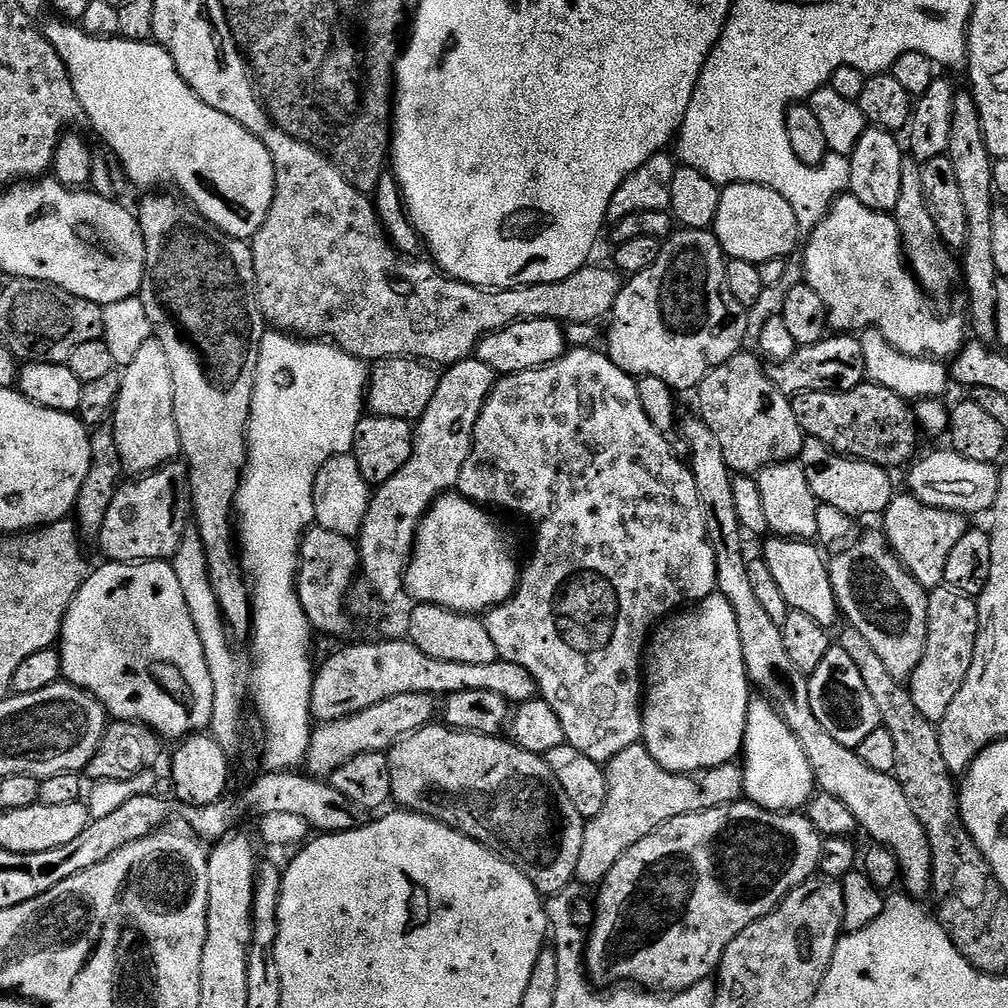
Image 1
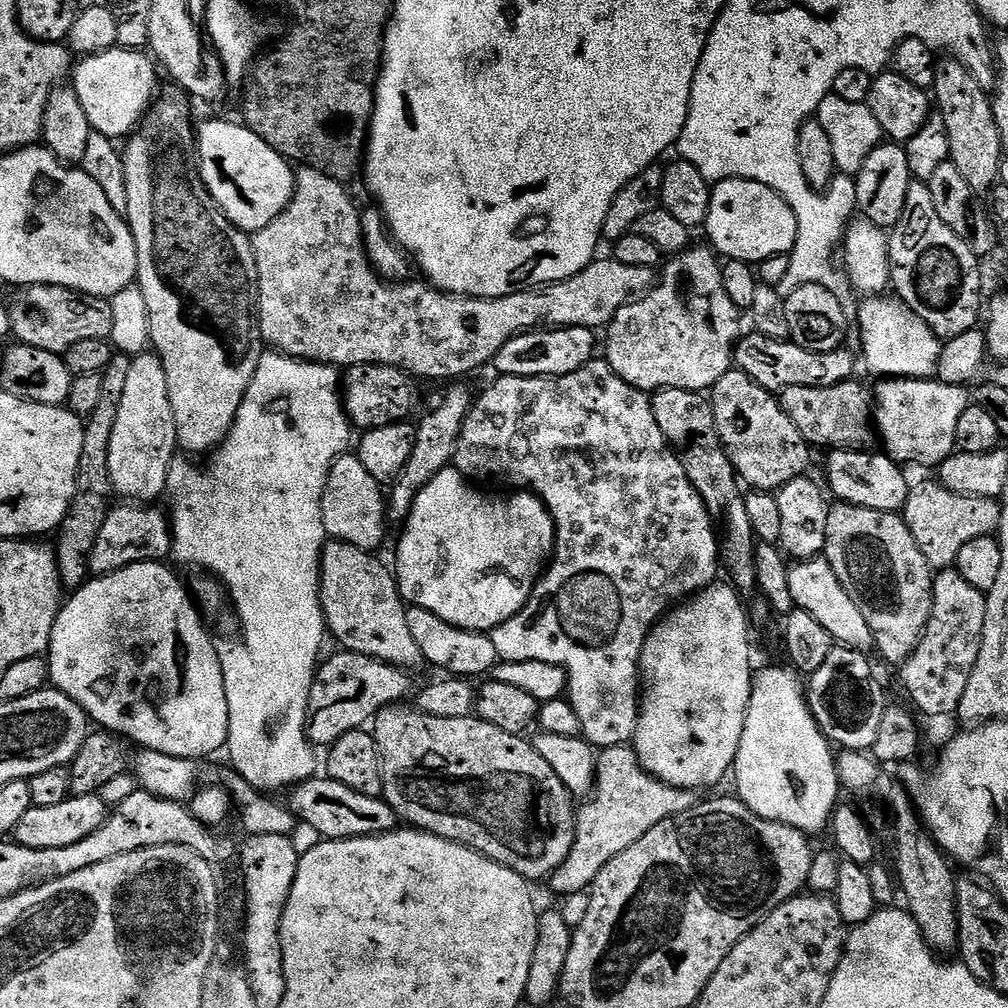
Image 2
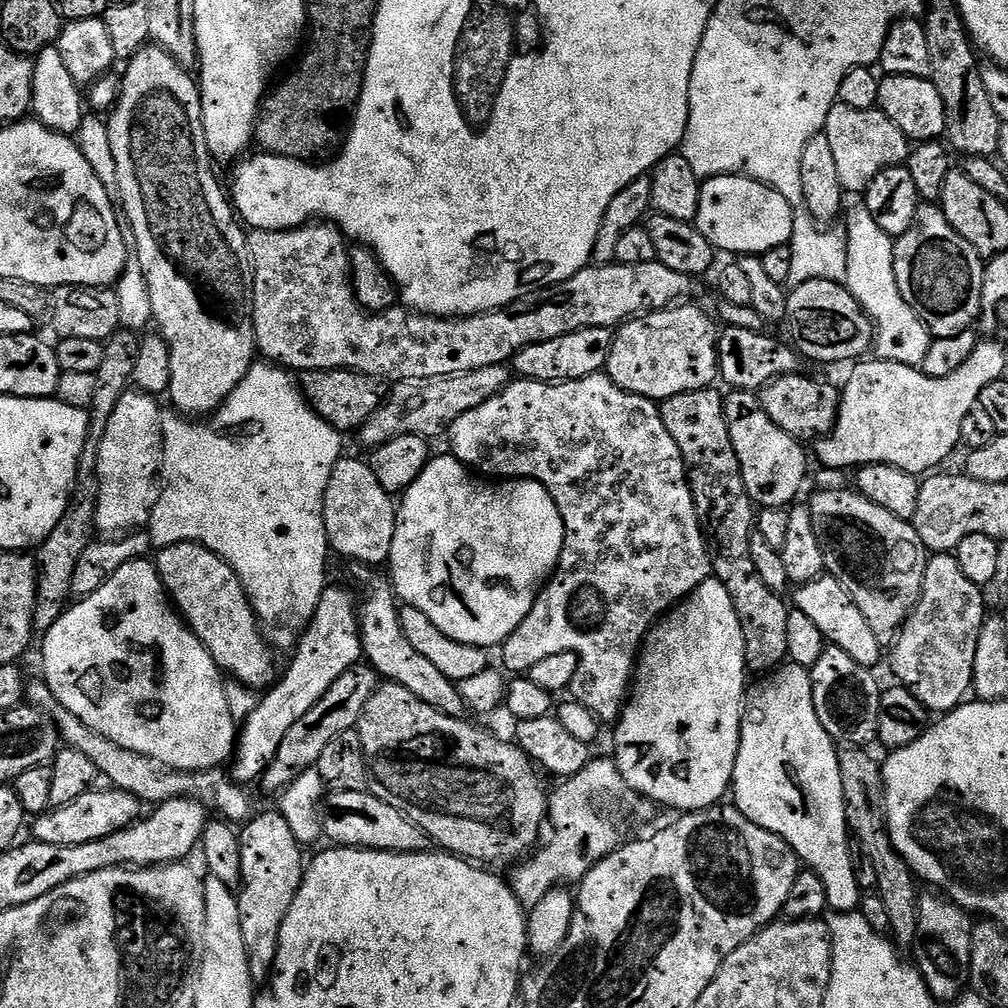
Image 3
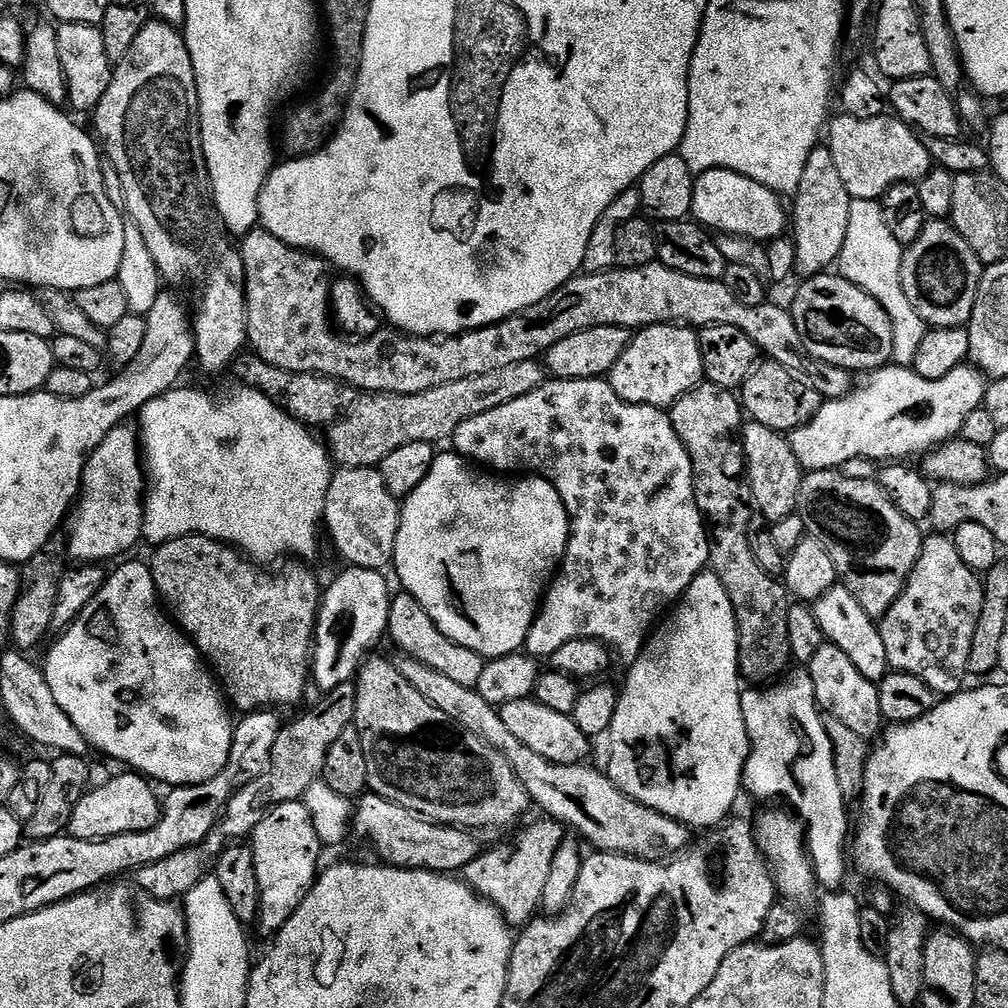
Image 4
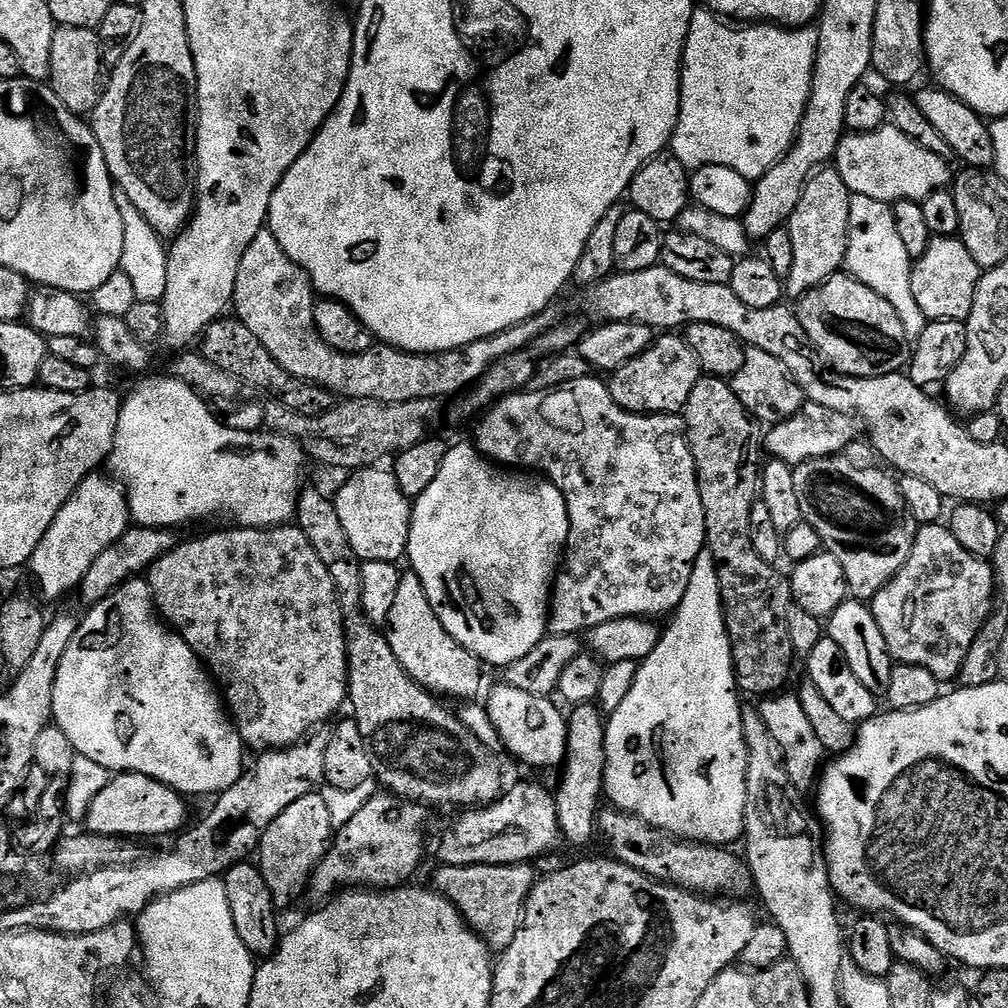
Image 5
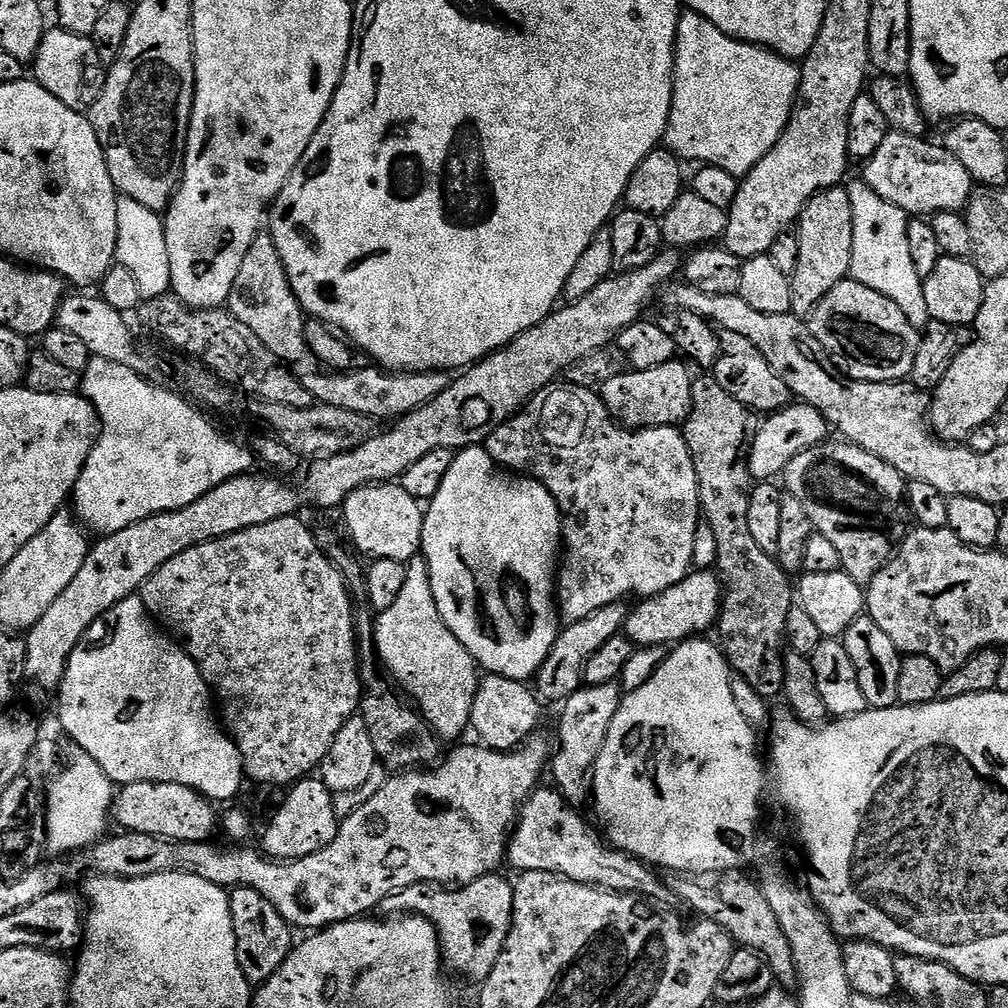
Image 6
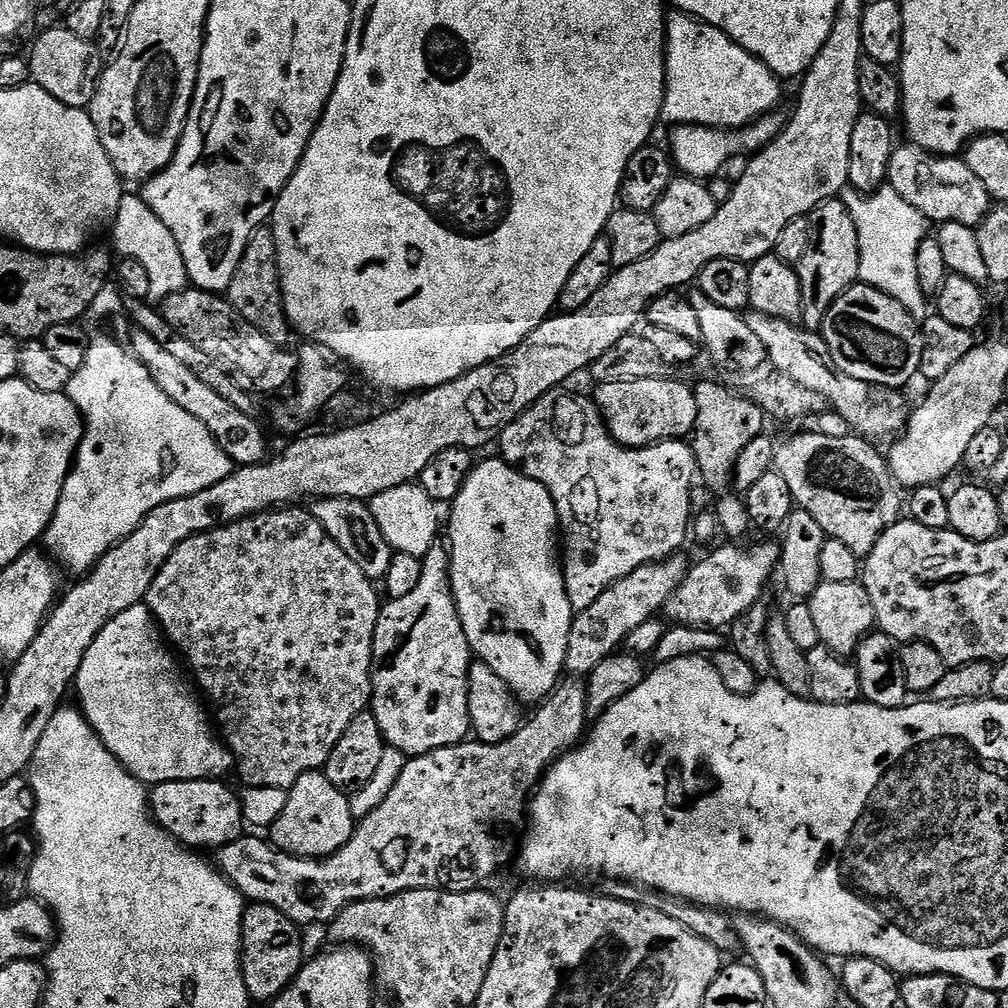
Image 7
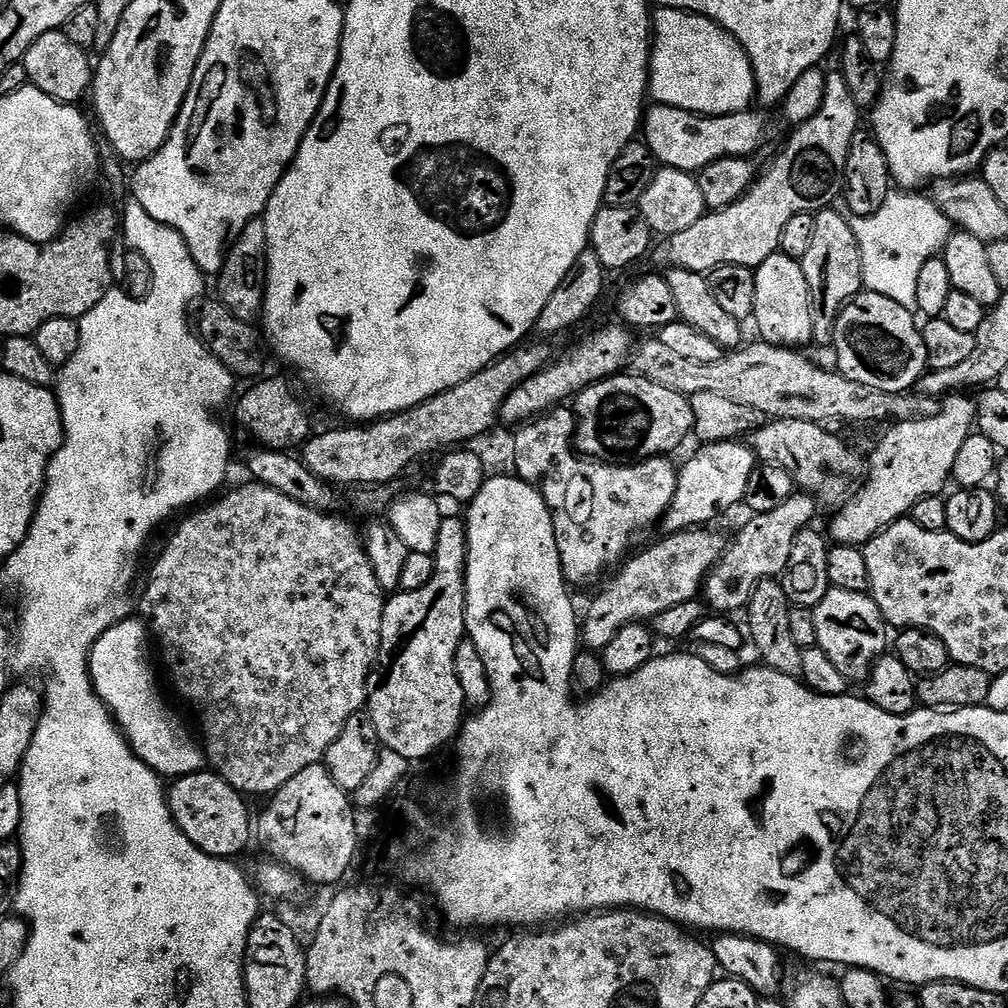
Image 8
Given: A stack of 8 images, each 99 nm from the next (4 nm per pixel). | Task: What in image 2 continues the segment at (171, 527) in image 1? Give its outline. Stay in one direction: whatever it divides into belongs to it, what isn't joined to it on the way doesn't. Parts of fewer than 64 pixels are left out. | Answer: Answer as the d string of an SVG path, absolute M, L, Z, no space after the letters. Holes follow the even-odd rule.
M120 502L109 511L106 522L102 522L102 534L94 542L94 550L88 559L91 575L111 577L123 572L131 564L154 564L164 562L172 555L172 533L170 516L160 506L145 506L140 502Z

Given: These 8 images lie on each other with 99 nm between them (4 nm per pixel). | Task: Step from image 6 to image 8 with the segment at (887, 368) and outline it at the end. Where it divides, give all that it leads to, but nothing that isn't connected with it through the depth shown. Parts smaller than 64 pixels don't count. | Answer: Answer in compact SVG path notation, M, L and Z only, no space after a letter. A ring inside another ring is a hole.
M860 291L840 311L832 331L831 347L836 348L835 367L840 375L887 393L911 391L928 368L923 331L913 317L911 309L886 298L886 294Z

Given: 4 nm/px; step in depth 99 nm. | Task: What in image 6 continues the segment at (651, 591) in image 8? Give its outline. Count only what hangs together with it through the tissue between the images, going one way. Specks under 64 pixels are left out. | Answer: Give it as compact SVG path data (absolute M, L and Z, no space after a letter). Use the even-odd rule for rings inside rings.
M621 602L610 606L602 606L602 610L594 610L594 614L582 618L582 622L574 622L561 631L560 635L556 637L546 662L542 664L540 671L534 677L535 687L545 701L557 700L557 702L563 702L569 700L581 688L584 684L584 671L588 659L609 638L614 638L623 633L624 623L630 611L629 605L626 605L627 603Z

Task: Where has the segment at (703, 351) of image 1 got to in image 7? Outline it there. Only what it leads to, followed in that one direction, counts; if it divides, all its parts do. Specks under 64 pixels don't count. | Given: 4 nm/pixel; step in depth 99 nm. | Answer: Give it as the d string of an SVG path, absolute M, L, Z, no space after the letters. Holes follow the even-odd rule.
M668 379L610 382L595 389L594 403L612 439L624 448L645 448L647 444L657 444L659 440L691 437L698 418L693 385Z

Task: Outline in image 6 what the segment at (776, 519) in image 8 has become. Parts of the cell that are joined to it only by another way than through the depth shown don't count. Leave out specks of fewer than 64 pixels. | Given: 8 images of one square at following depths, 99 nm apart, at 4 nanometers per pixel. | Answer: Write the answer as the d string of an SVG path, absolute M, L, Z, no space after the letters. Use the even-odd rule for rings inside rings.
M693 570L678 586L662 590L662 594L639 601L637 608L629 611L623 635L629 636L641 648L650 646L675 646L683 641L708 634L717 627L722 607L721 577L712 570Z

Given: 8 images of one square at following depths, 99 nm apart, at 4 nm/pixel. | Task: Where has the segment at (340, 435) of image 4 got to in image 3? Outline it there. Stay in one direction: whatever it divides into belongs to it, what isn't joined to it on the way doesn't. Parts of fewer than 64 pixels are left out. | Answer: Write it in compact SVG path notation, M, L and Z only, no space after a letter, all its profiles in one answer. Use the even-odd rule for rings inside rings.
M495 364L482 366L482 370L446 374L442 378L395 381L391 385L392 393L389 396L387 393L380 408L358 429L360 444L367 450L375 450L403 436L443 437L466 410L478 410L482 402L490 402L490 398L499 394L513 379L514 372L508 364Z

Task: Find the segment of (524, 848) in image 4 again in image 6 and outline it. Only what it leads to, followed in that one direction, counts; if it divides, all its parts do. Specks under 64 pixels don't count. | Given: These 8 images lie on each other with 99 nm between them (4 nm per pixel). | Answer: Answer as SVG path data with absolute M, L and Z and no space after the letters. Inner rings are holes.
M504 874L483 876L463 886L415 884L382 905L388 914L419 914L436 925L443 959L452 968L482 982L494 970L512 929L514 884Z

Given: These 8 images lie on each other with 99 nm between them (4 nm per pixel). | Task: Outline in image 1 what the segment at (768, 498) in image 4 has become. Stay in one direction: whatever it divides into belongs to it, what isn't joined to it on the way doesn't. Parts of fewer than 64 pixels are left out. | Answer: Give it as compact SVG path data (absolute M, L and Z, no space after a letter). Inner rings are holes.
M741 350L722 366L713 368L698 389L699 419L710 426L729 468L736 474L759 474L775 464L795 461L806 439L802 426L798 426L792 400L774 386L761 357L748 351Z

